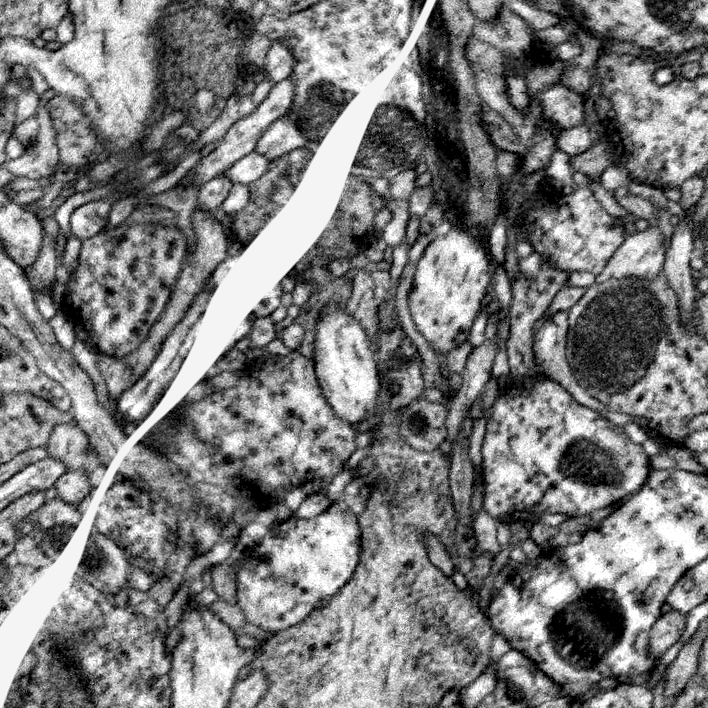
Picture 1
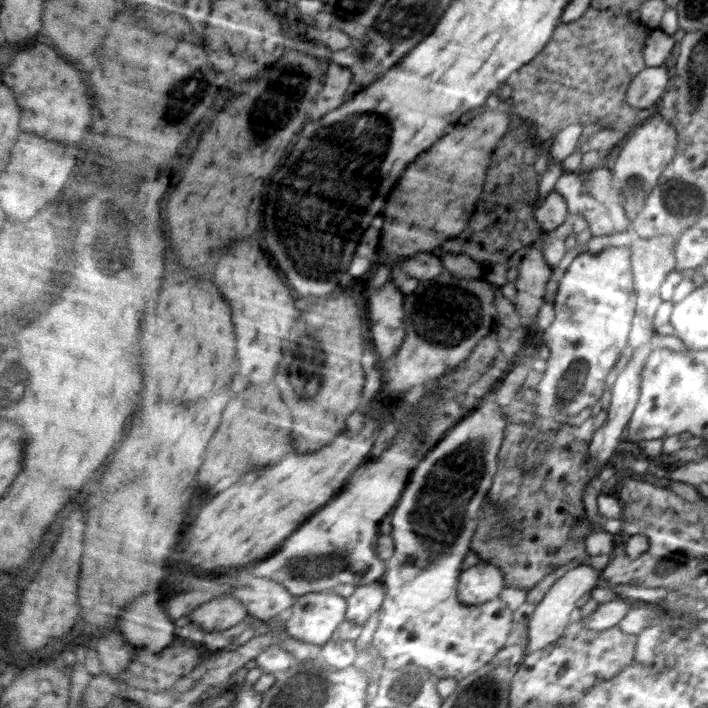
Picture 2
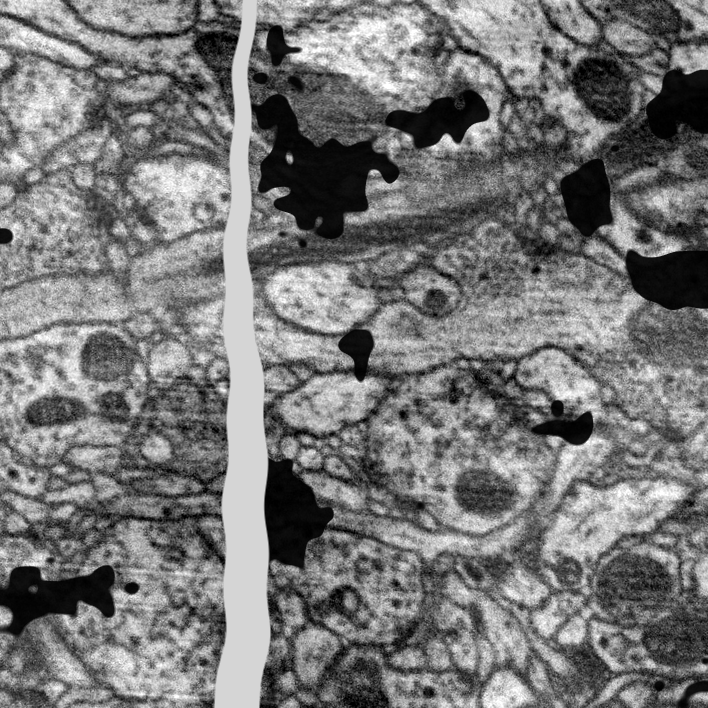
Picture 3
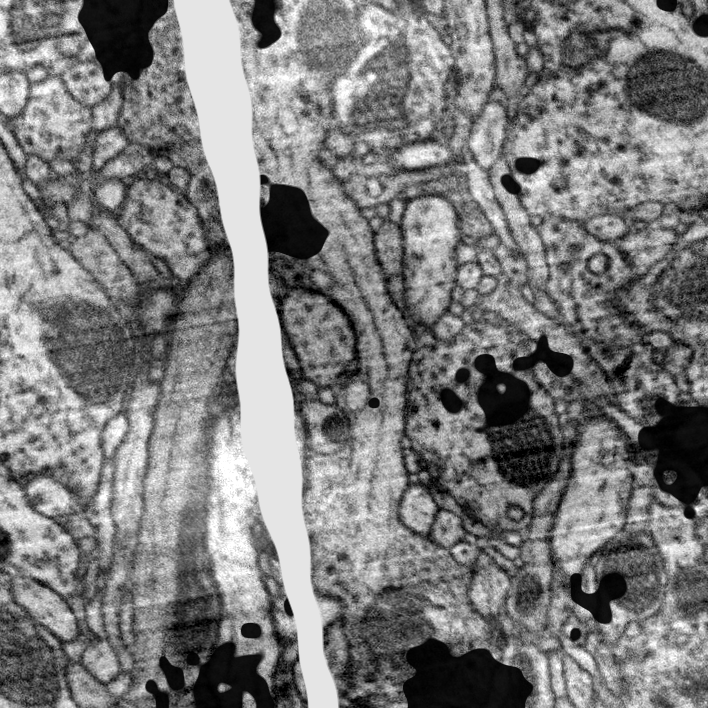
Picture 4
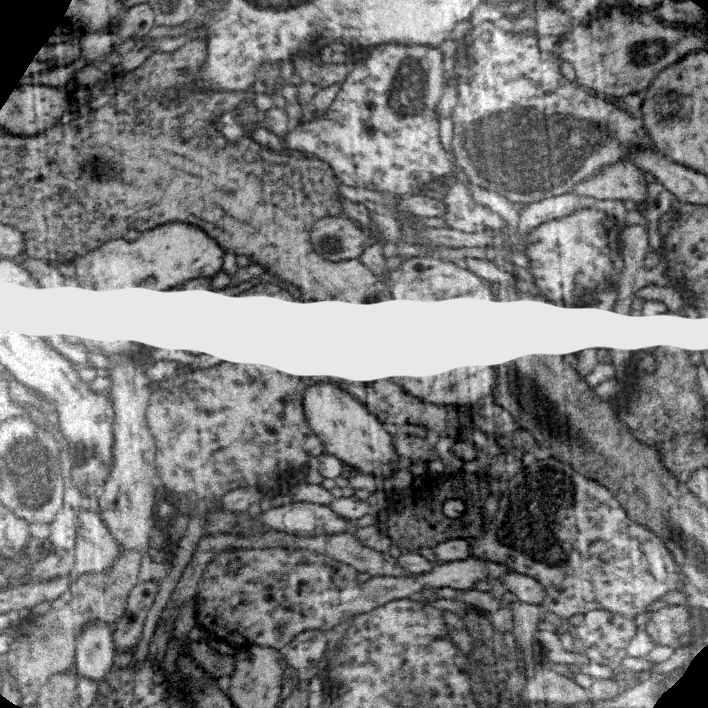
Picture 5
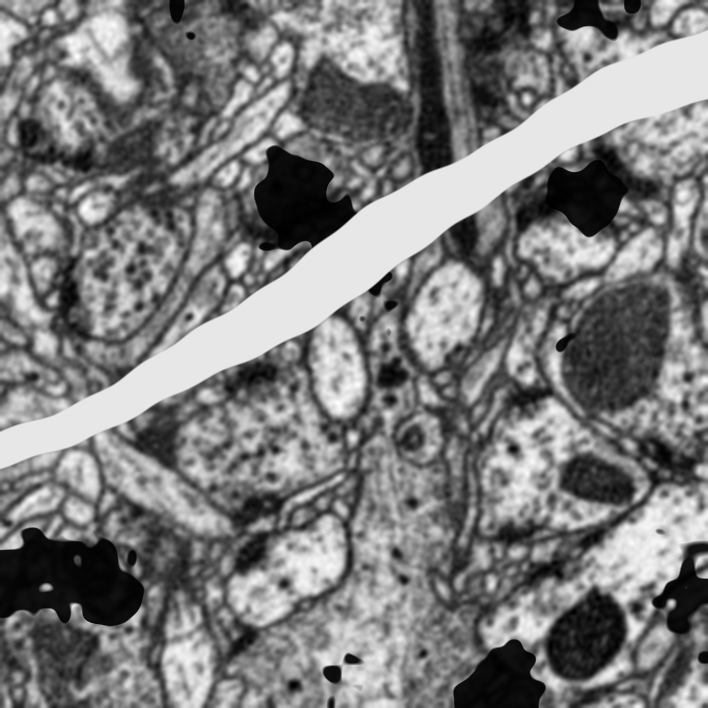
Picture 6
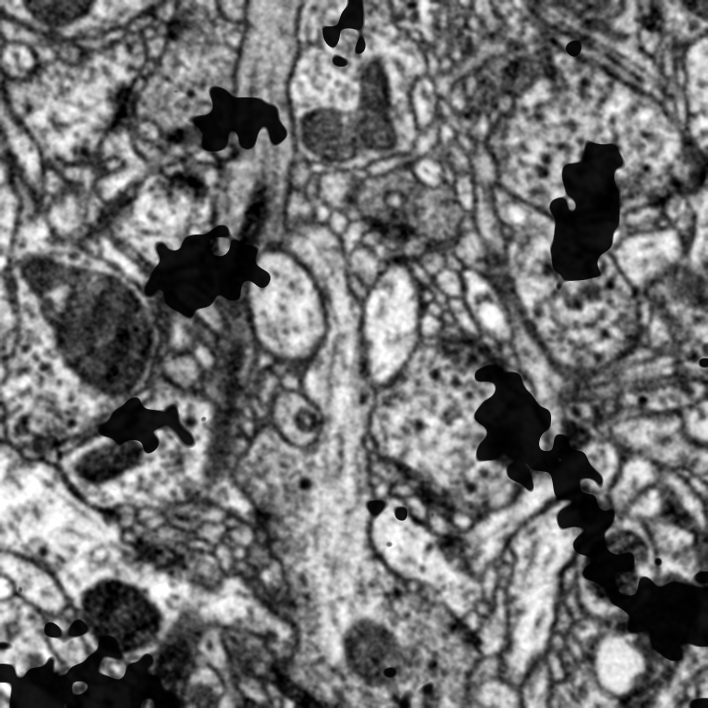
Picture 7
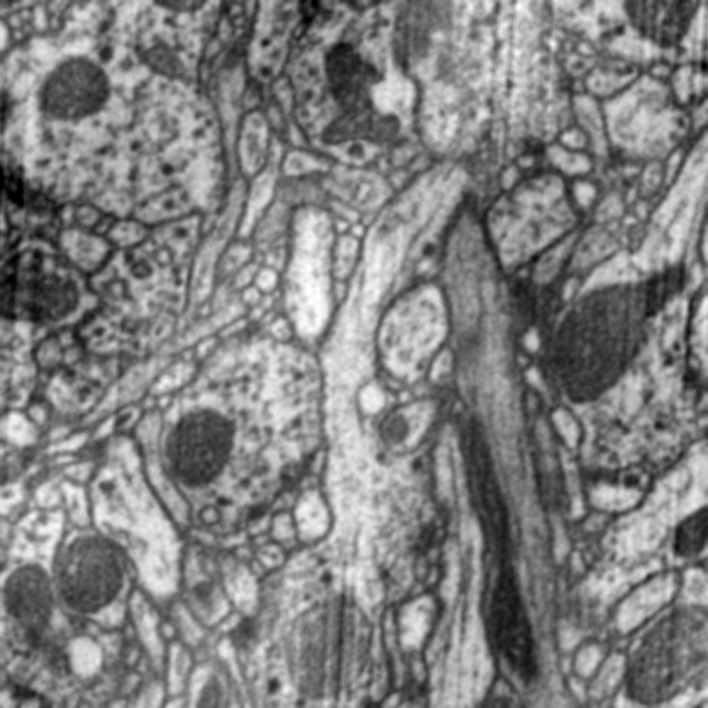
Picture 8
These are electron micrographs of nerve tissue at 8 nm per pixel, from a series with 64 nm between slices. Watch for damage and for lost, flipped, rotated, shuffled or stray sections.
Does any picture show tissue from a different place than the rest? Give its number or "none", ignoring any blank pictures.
2

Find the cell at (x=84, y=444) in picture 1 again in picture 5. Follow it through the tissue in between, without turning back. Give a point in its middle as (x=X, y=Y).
(x=95, y=548)

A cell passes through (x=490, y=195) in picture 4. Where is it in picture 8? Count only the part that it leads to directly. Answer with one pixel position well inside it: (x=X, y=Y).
(x=262, y=189)

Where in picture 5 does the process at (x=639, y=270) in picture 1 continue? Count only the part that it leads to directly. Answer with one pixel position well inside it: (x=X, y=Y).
(x=625, y=179)

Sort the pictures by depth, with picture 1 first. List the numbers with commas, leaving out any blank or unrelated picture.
1, 6, 5, 7, 3, 8, 4

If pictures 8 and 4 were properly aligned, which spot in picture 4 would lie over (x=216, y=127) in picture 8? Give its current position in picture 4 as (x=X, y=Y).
(x=523, y=121)

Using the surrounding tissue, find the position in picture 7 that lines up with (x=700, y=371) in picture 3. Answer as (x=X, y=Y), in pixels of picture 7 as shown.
(x=414, y=678)

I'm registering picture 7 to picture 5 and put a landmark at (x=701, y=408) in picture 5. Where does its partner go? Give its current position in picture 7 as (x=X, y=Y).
(x=175, y=53)

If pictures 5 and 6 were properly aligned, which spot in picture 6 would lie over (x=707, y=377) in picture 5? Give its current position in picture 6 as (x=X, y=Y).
(x=551, y=43)

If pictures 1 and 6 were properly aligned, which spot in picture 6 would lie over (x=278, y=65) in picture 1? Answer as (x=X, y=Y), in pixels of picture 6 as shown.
(x=286, y=53)

